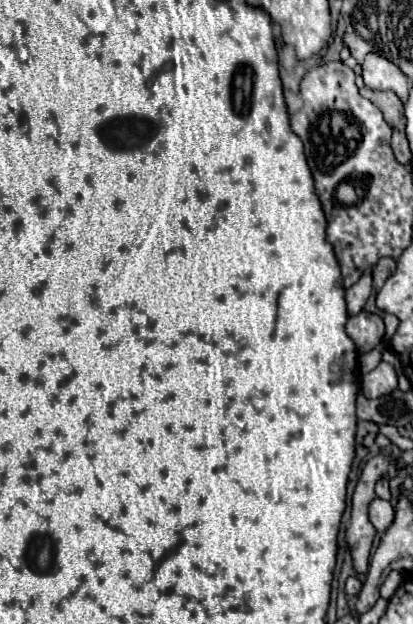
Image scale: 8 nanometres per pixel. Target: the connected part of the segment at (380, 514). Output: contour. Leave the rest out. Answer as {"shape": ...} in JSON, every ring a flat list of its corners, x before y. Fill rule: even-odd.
{"shape":[[374,499,370,503,370,521,378,533,384,533,384,529,392,525,392,517,394,517,394,507,388,501]]}

